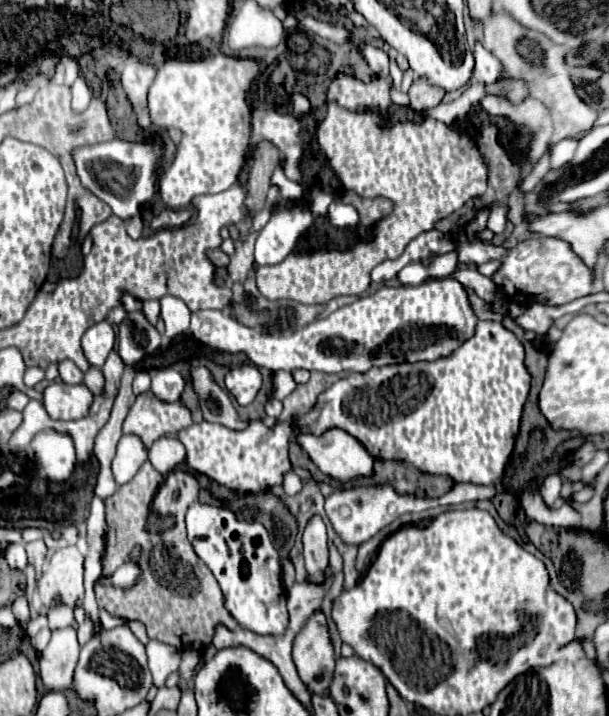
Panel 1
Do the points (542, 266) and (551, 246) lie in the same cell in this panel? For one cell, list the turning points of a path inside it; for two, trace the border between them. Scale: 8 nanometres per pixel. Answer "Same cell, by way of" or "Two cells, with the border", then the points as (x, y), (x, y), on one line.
Same cell, by way of (547, 256)

